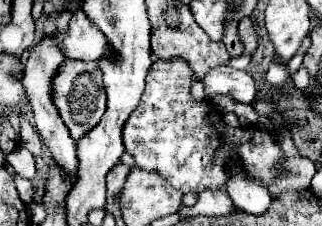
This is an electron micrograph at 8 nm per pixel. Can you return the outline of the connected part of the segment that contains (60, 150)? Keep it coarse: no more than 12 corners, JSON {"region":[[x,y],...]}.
{"region":[[53,38],[31,48],[23,86],[53,160],[77,172],[75,142],[53,104],[63,56]]}

